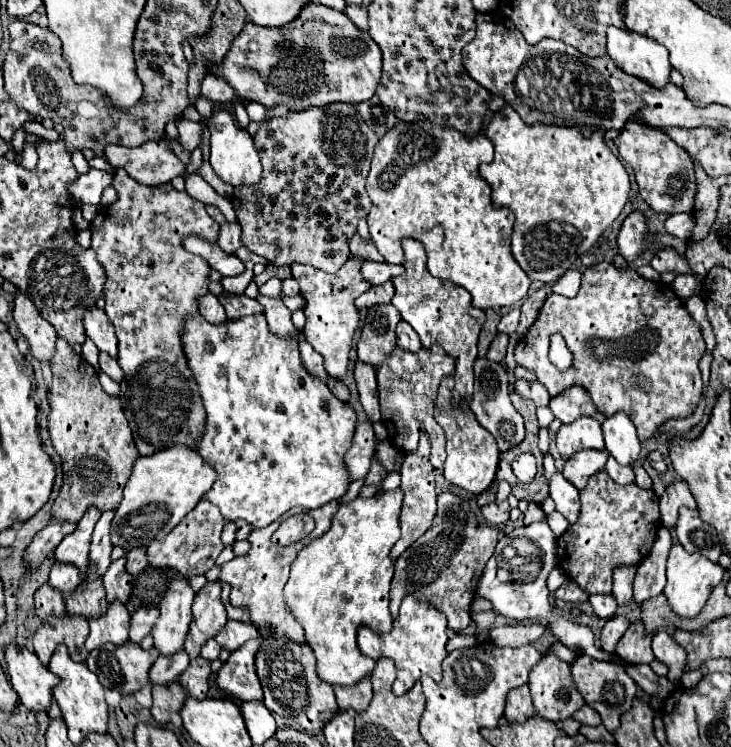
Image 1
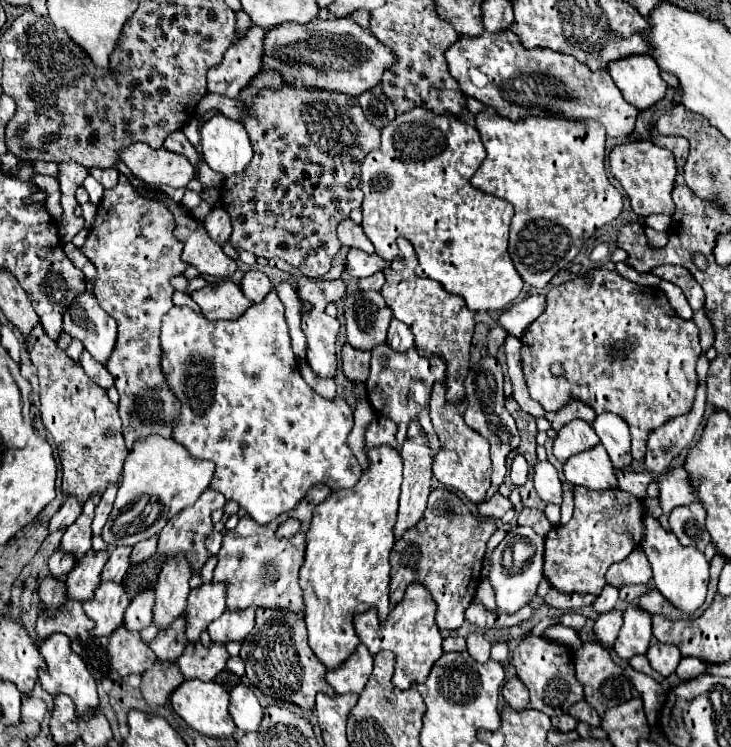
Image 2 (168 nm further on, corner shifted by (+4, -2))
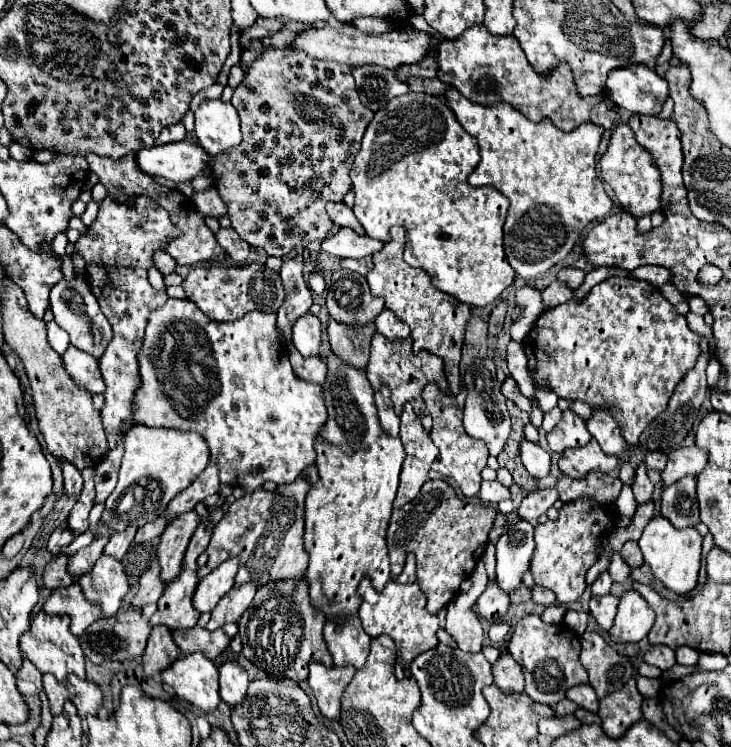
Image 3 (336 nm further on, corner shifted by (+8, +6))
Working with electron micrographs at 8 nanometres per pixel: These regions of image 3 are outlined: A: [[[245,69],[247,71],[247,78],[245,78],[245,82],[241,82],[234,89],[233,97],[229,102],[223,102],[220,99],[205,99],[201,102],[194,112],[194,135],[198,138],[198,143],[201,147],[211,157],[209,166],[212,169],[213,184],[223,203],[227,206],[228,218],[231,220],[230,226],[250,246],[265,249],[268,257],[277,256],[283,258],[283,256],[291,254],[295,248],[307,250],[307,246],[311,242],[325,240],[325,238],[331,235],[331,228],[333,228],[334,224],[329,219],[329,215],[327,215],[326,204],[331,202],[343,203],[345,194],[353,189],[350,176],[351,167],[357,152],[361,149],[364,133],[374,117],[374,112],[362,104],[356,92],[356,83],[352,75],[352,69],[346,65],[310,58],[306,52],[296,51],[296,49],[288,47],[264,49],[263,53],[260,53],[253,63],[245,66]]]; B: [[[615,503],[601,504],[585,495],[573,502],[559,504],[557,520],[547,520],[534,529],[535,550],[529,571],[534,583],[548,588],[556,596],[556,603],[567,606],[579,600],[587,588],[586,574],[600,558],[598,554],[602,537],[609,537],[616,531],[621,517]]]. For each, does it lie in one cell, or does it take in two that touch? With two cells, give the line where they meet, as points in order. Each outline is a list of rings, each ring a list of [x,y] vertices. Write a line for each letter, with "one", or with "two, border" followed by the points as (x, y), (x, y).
A: two, border (230, 101), (239, 118), (242, 139), (235, 147), (211, 158)
B: one

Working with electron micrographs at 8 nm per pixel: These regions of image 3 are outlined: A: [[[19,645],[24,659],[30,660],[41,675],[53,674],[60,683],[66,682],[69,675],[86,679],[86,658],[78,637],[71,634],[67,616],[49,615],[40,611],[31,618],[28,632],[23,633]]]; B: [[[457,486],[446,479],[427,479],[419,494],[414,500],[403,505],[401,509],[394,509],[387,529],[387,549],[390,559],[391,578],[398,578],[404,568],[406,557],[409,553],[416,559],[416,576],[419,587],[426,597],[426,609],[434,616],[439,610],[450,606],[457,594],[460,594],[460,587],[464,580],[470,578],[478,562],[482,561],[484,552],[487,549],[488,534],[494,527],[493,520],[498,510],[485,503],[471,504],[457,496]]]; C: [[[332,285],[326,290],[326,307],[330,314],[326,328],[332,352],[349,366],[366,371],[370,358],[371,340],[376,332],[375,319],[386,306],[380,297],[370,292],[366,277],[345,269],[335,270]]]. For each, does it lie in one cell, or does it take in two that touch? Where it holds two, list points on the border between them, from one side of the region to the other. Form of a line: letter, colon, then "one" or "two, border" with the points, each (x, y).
A: one
B: one
C: two, border (331, 318), (348, 325), (373, 323)

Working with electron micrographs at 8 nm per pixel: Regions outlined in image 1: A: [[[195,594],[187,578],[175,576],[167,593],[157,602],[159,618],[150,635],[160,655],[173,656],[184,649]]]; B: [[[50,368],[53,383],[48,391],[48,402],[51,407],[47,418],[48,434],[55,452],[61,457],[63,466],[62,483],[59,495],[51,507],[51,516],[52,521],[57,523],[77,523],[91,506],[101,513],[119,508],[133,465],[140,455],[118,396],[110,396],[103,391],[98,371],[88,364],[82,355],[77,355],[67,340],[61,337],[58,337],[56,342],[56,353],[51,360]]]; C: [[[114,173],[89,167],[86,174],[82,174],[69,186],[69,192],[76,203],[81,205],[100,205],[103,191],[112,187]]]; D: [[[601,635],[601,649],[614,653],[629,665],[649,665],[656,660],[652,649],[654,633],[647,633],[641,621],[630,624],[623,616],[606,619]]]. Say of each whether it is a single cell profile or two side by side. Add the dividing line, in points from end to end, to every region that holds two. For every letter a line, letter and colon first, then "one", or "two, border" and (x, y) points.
A: one
B: one
C: one
D: two, border (630, 624), (618, 640), (614, 652)

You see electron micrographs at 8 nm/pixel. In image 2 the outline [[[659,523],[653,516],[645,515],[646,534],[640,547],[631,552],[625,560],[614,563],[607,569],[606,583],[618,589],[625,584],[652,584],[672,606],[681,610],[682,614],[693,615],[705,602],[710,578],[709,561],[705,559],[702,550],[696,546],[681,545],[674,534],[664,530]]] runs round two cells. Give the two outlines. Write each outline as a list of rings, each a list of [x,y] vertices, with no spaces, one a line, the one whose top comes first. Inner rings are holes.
[[[645,515],[644,525],[646,534],[643,536],[640,548],[645,552],[652,568],[652,585],[667,599],[672,606],[681,610],[681,613],[693,615],[707,595],[709,585],[709,561],[705,554],[696,546],[681,545],[670,531],[664,530],[657,519]]]
[[[637,547],[625,560],[612,564],[606,572],[606,583],[618,589],[625,584],[651,585],[652,568],[645,552]]]

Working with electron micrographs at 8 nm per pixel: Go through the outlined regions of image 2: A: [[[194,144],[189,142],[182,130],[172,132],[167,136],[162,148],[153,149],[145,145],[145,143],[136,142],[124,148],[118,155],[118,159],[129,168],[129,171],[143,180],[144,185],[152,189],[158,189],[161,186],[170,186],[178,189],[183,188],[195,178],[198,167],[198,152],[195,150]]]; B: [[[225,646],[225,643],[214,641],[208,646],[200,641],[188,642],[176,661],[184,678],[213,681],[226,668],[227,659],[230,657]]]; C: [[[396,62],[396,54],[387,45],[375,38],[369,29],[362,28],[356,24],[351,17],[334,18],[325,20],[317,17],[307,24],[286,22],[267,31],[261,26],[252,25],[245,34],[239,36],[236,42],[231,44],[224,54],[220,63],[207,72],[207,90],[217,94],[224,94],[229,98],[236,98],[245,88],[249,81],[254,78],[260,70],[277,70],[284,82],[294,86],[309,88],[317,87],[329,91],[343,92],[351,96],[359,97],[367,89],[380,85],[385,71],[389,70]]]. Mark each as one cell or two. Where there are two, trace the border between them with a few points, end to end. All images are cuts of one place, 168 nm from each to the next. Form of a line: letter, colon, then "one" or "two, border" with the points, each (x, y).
A: two, border (162, 147), (184, 155), (196, 167)
B: one
C: two, border (267, 31), (263, 43), (262, 68)

